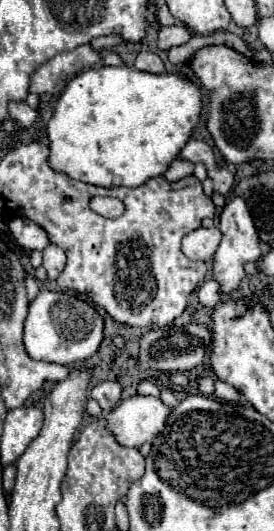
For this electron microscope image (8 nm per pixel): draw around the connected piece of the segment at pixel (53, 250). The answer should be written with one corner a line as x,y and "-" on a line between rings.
49,244
43,250
43,266
45,266
47,274
49,274
49,280
57,280
57,276
65,268
65,250
59,248
57,244

